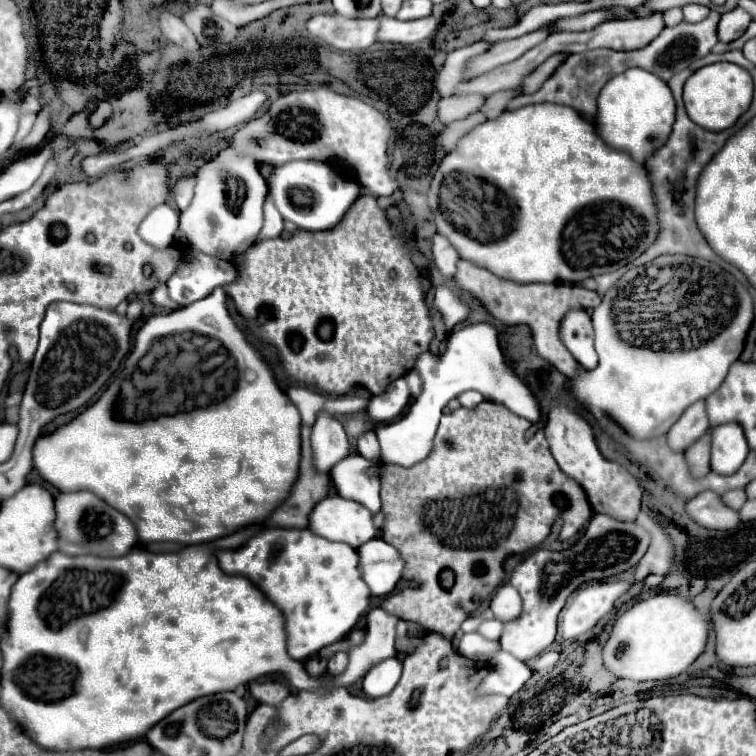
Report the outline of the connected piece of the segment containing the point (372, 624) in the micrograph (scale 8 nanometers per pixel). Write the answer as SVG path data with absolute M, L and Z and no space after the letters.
M371 608L365 618L367 638L363 644L349 648L349 664L345 674L337 674L337 686L349 688L349 684L363 678L375 664L395 656L395 624L399 618L381 608Z

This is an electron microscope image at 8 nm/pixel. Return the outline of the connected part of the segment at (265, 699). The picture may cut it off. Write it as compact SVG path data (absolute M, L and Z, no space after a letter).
M275 680L249 682L249 690L255 696L255 700L259 700L263 704L271 704L271 706L279 706L289 694L289 688L283 686L281 682L275 682Z

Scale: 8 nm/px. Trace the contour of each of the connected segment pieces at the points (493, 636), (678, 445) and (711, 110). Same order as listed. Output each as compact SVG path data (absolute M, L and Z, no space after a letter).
M483 620L477 628L477 632L483 636L483 638L489 638L489 640L497 640L501 636L501 622L499 620Z
M699 400L693 406L689 406L683 416L671 426L667 432L667 446L673 452L685 452L687 446L697 442L709 428L707 414L705 414L705 402Z
M715 62L695 70L695 74L691 74L691 78L687 78L683 86L683 102L687 116L701 128L713 132L731 128L735 120L743 112L747 112L751 98L753 98L753 80L749 72L737 64L727 64L727 62Z

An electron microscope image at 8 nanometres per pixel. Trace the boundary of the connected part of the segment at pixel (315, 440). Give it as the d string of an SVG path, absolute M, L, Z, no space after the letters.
M321 412L311 432L313 468L317 472L329 472L337 462L351 454L351 444L343 424L331 414Z

